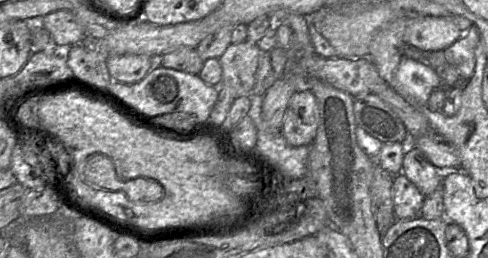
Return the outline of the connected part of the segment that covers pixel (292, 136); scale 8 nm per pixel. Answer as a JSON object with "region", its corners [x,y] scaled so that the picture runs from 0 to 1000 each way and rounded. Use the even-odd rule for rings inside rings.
{"region":[[[637,353],[605,357],[594,380],[576,516],[602,570],[635,562],[654,477],[650,384]]]}

